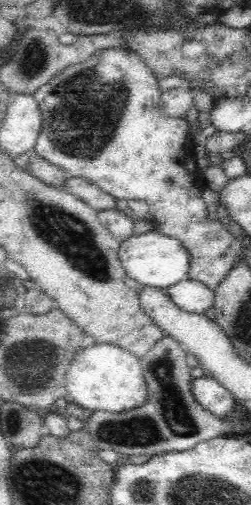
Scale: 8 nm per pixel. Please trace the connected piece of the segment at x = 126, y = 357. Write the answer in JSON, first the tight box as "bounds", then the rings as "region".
{"bounds":[65,342,146,413],"region":[[[98,342],[82,349],[68,366],[65,380],[69,401],[89,413],[96,411],[121,413],[140,407],[146,397],[146,382],[143,369],[140,369],[140,361],[126,349],[110,343]]]}

